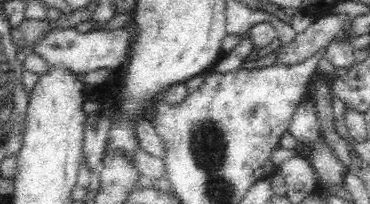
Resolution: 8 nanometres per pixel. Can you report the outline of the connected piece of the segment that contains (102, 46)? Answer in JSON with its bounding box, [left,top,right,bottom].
[30,21,138,74]

